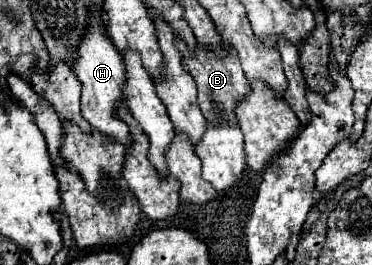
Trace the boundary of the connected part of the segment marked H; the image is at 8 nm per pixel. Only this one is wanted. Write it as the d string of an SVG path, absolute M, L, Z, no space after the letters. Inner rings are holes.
M93 26L93 30L89 32L89 38L85 38L85 42L81 42L81 58L77 62L75 74L77 74L79 82L83 84L83 92L81 92L83 118L107 140L113 140L113 142L123 144L125 148L131 148L133 140L131 140L129 126L117 116L119 106L125 102L125 92L123 92L125 62L123 62L121 54L117 54L117 48L113 46L113 42L109 40L105 30L97 30L97 26Z

